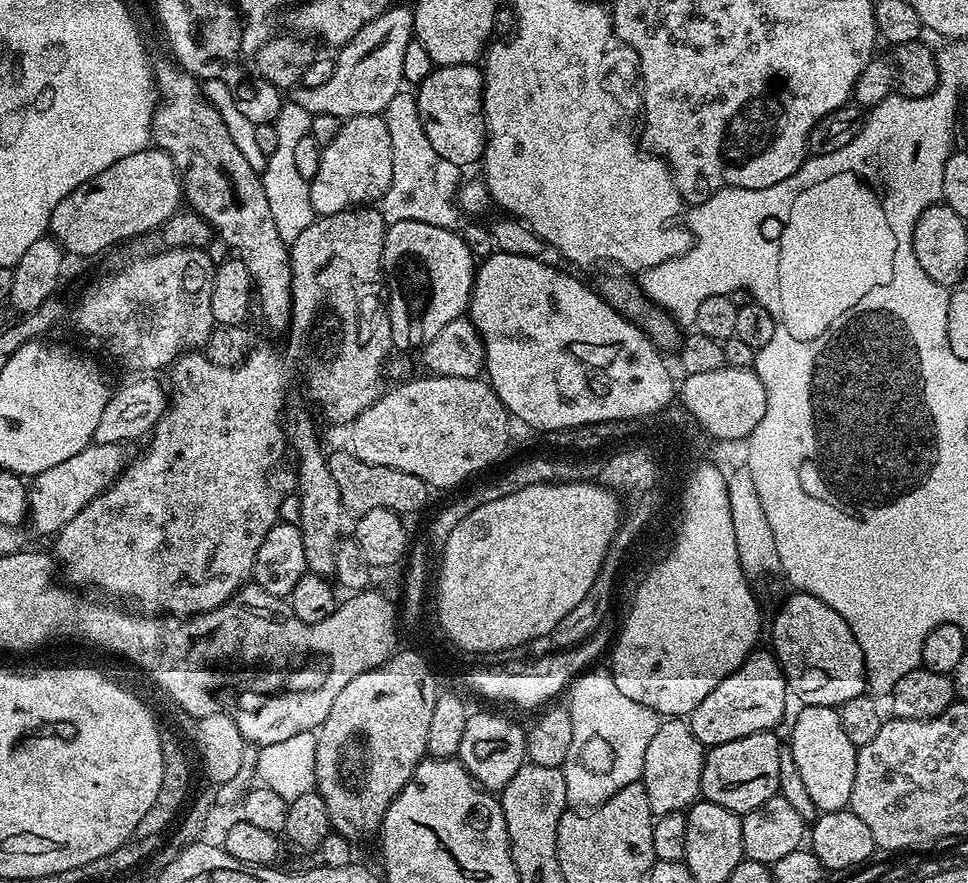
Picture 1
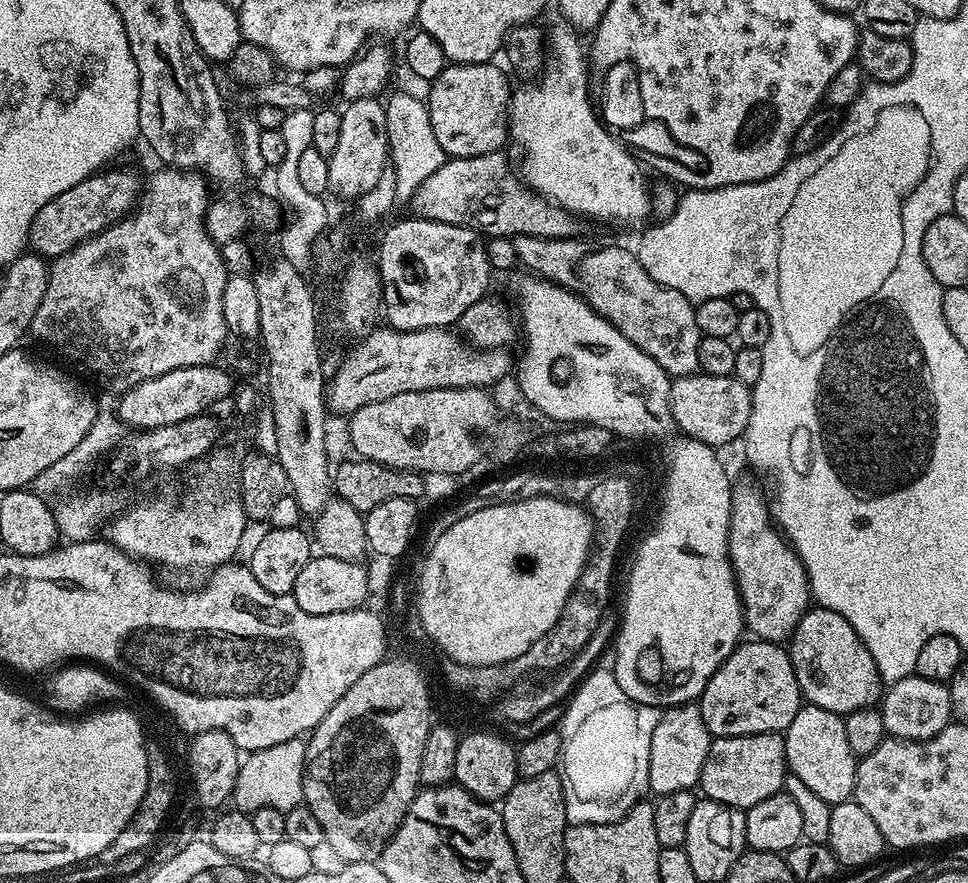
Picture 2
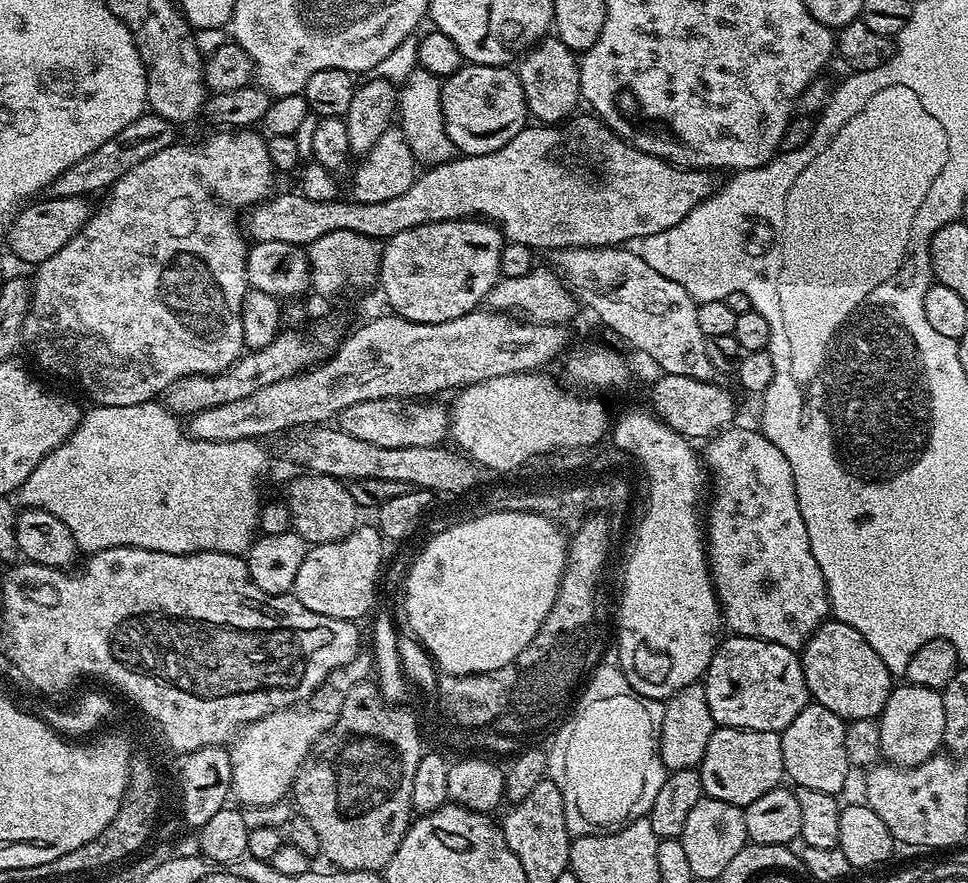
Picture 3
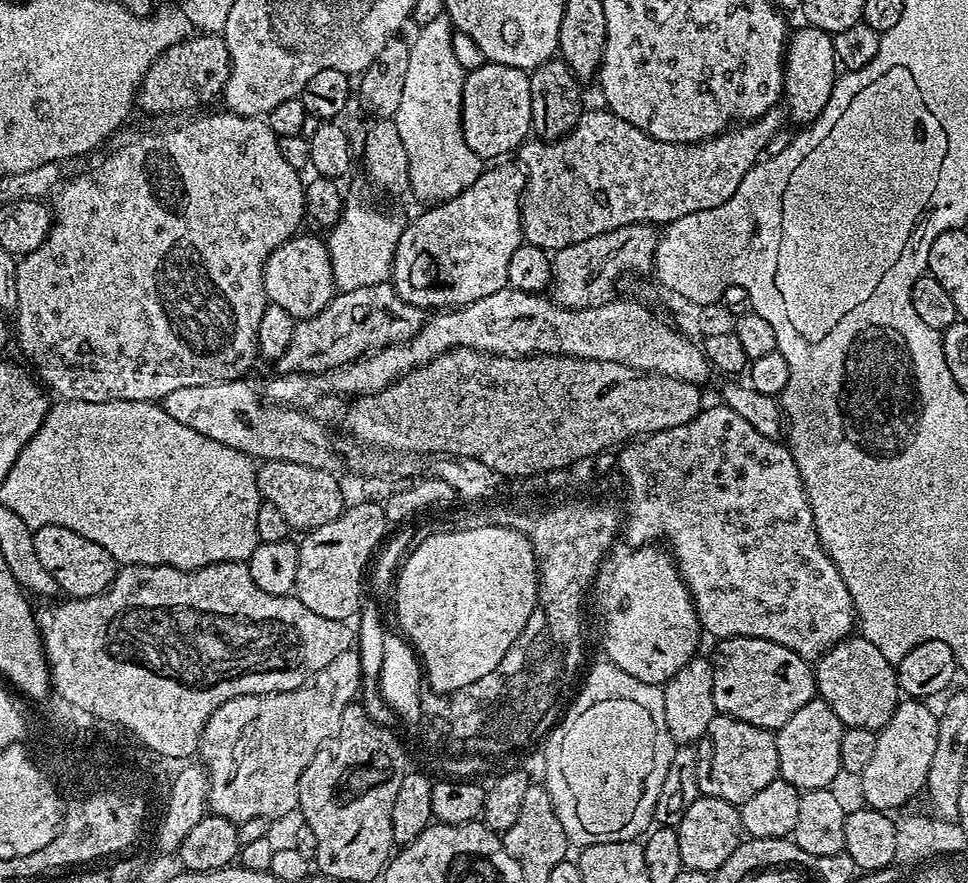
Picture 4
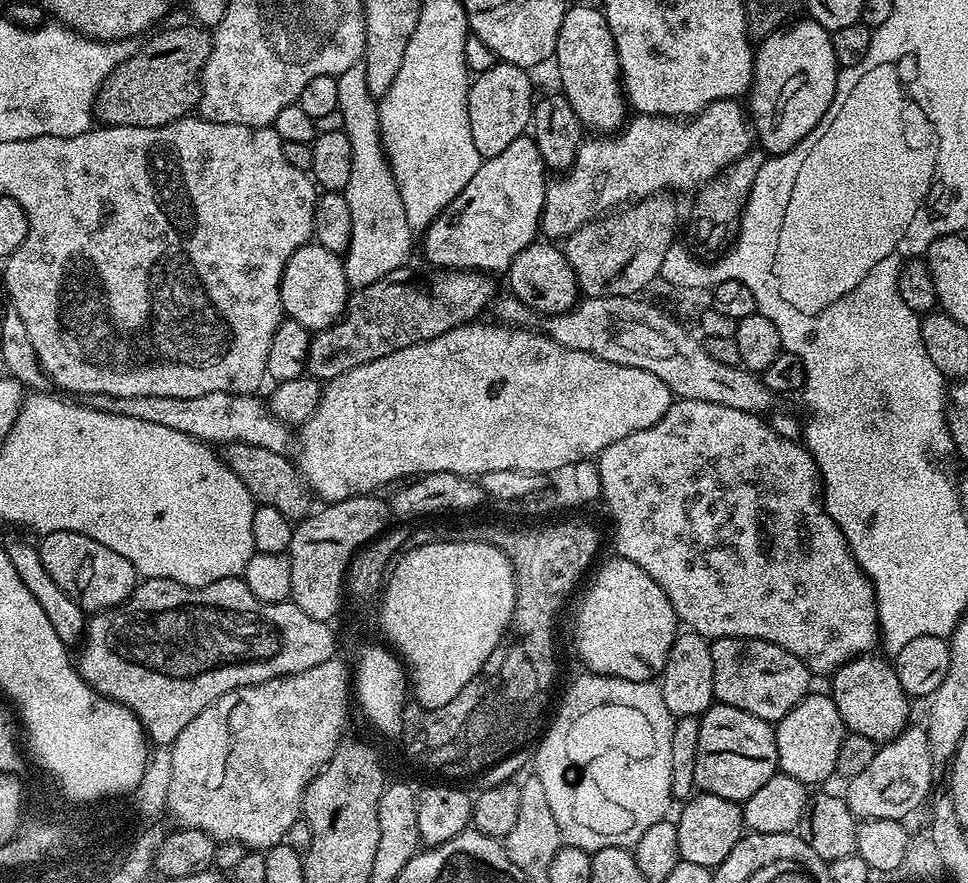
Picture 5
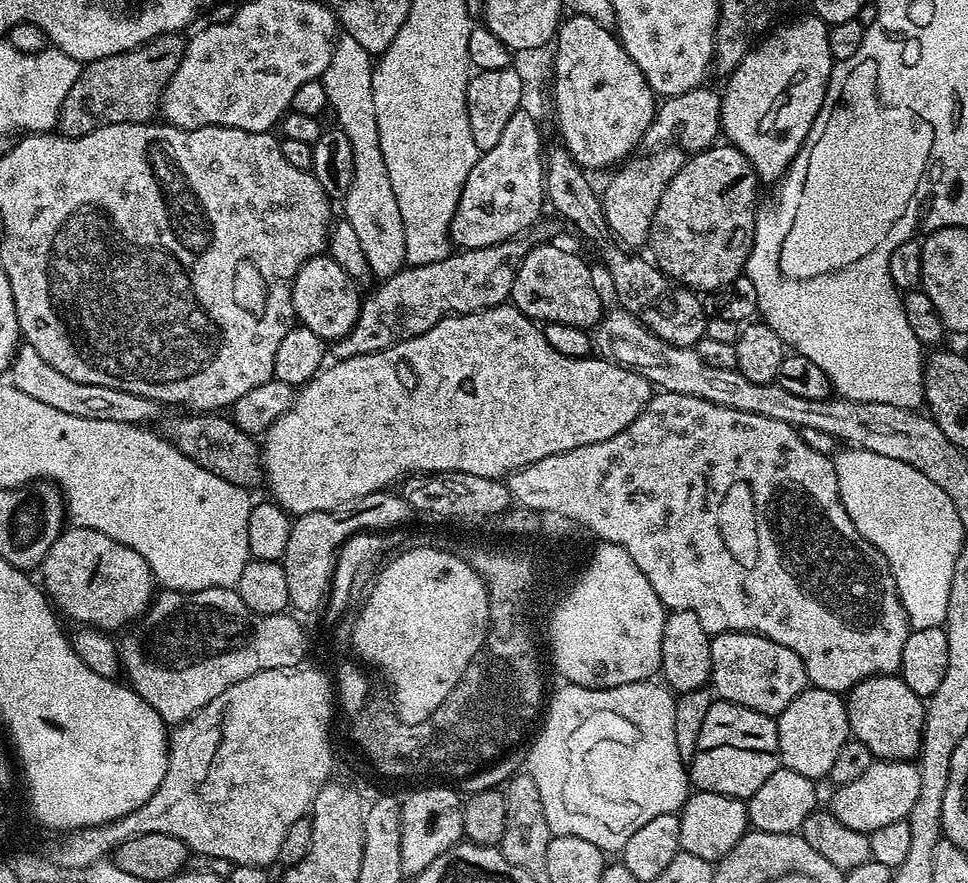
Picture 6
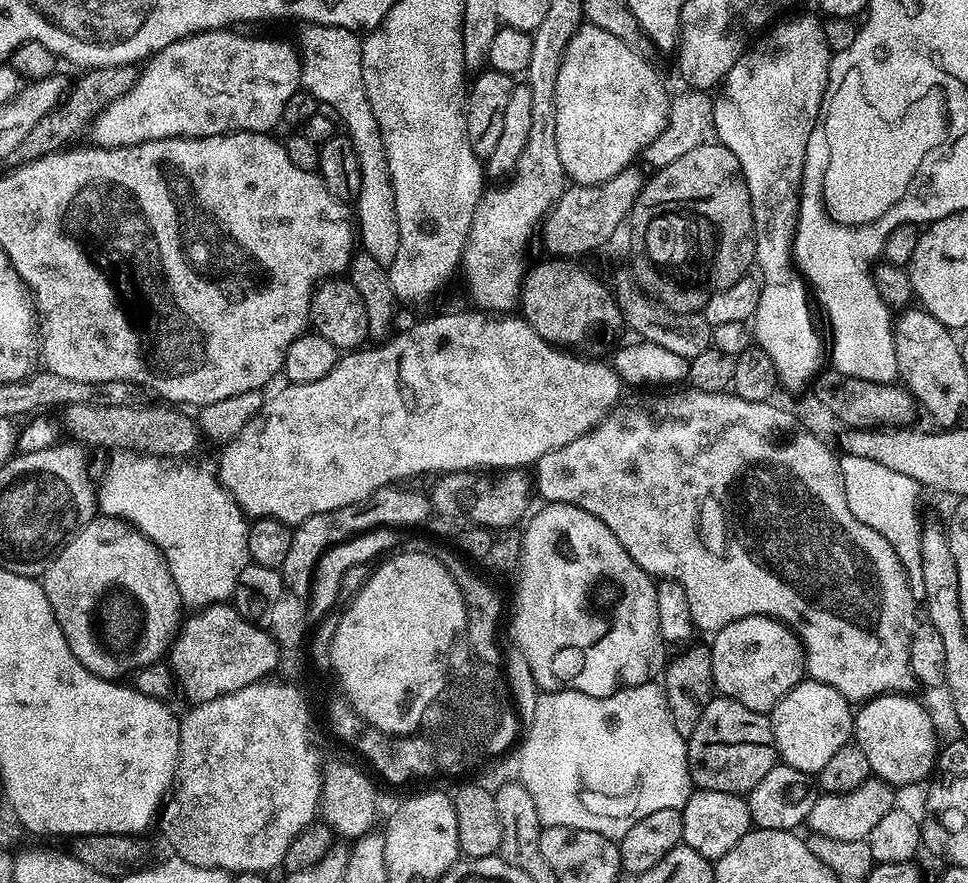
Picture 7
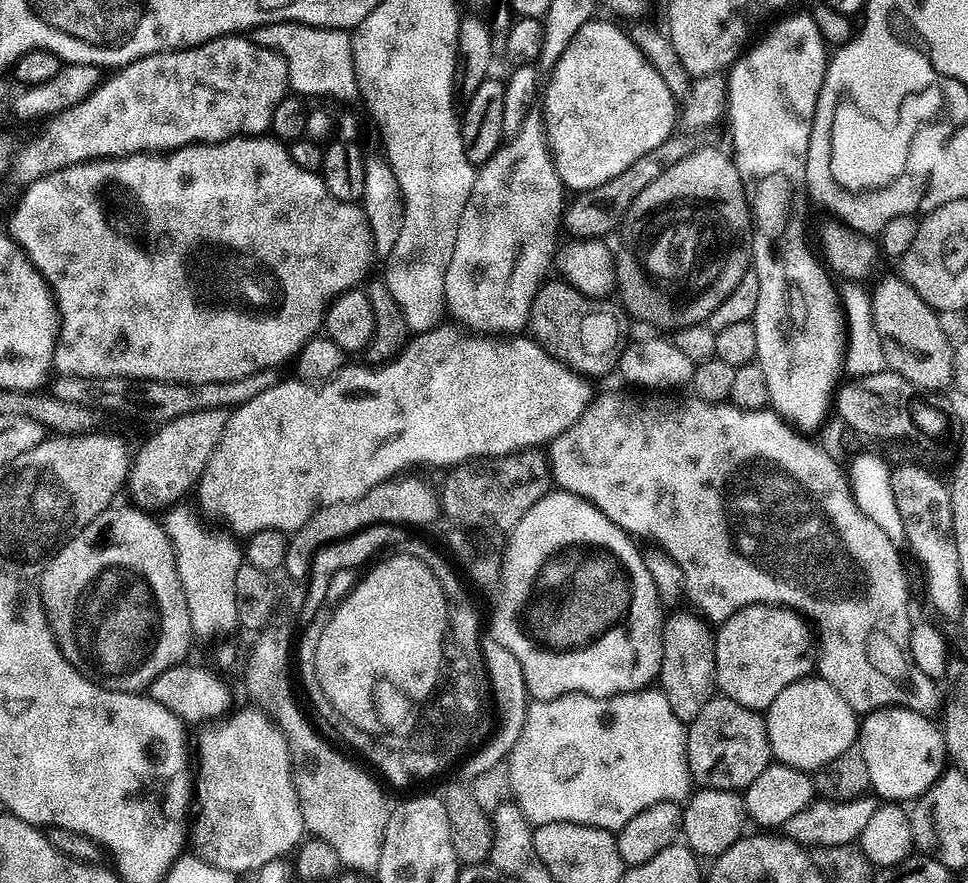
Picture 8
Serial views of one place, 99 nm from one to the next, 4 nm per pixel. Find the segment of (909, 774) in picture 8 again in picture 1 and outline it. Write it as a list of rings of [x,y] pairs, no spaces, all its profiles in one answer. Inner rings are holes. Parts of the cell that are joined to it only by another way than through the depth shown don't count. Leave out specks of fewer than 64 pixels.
[[[793,591],[784,600],[784,605],[772,620],[772,645],[780,668],[788,683],[789,693],[800,699],[801,705],[813,704],[839,709],[840,705],[850,702],[850,698],[865,695],[868,679],[862,646],[854,638],[850,626],[830,610],[826,602],[805,592]]]

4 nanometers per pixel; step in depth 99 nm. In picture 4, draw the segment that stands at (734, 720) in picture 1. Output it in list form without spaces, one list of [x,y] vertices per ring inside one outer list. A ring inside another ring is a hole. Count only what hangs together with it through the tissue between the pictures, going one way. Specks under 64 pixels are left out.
[[[725,636],[717,644],[720,645],[710,659],[714,706],[719,715],[750,722],[750,726],[779,730],[817,695],[813,665],[794,654],[794,650],[749,636]]]

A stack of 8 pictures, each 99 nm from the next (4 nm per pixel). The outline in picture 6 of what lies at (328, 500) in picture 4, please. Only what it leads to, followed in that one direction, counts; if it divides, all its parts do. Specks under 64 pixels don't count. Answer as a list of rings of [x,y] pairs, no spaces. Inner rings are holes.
[[[190,412],[184,415],[188,416],[176,416],[168,420],[166,418],[163,421],[164,428],[162,427],[164,438],[171,441],[182,454],[186,454],[191,461],[198,463],[204,470],[209,470],[210,473],[225,478],[240,488],[252,490],[255,489],[254,486],[260,486],[263,483],[262,450],[255,437],[242,431],[229,417],[220,417],[223,416],[220,414]]]

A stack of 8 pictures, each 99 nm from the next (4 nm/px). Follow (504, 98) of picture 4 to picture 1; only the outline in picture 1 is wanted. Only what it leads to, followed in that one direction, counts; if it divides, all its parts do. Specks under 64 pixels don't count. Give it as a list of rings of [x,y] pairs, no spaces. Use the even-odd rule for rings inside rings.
[[[476,64],[436,66],[415,89],[418,117],[434,150],[447,162],[466,166],[484,155],[484,73]]]

